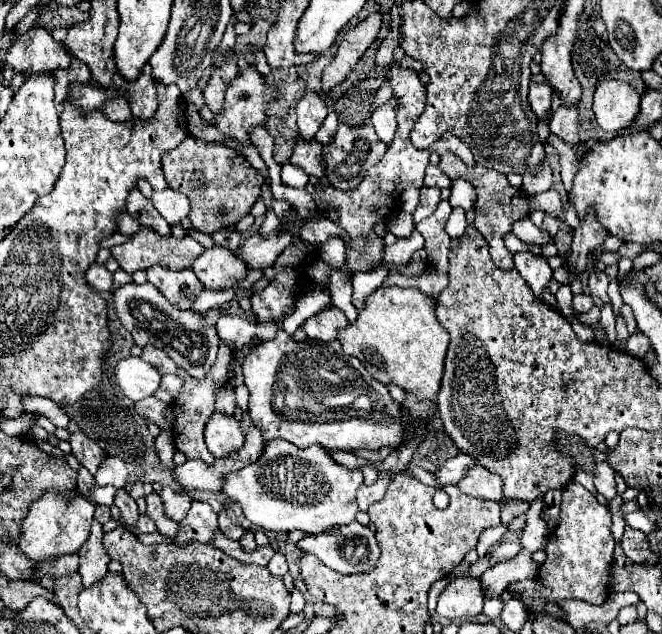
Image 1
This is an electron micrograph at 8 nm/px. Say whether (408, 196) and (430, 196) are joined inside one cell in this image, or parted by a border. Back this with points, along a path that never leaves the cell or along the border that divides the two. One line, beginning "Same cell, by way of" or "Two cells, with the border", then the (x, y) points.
Two cells, with the border (413, 214), (420, 201), (420, 190)

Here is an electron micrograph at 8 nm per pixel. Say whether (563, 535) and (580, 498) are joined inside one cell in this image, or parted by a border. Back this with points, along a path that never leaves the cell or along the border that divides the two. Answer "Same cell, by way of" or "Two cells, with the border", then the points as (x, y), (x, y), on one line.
Same cell, by way of (572, 518)

